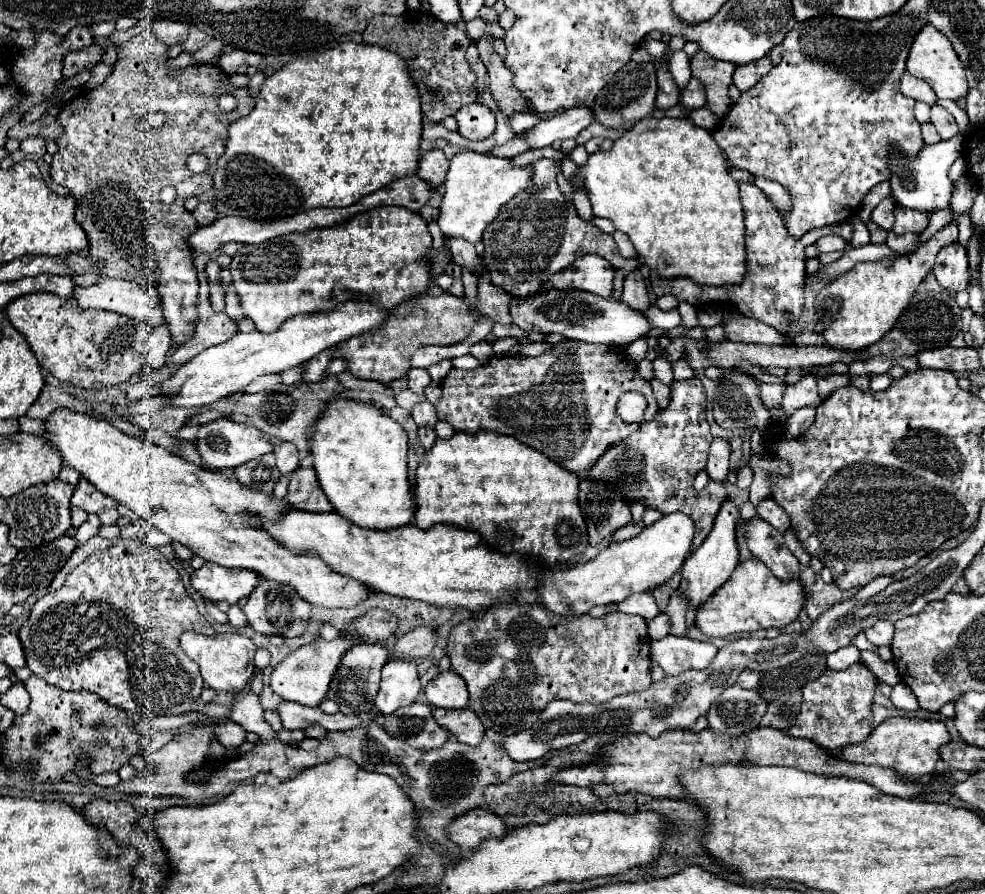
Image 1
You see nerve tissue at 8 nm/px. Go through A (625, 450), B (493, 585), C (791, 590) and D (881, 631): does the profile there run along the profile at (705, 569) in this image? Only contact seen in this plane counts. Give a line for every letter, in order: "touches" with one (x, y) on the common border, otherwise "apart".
A: touches (712, 524)
B: touches (686, 558)
C: touches (720, 586)
D: apart

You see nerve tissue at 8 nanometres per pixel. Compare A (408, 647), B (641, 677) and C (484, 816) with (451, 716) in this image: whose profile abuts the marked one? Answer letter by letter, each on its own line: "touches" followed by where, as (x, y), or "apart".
A: apart
B: touches (479, 718)
C: apart

